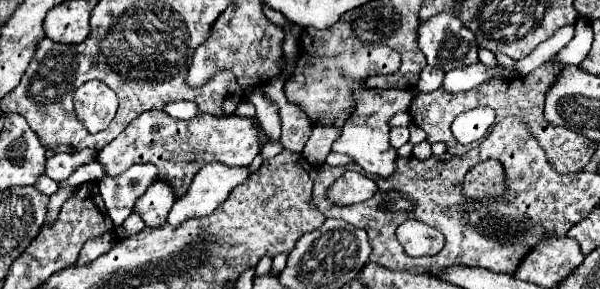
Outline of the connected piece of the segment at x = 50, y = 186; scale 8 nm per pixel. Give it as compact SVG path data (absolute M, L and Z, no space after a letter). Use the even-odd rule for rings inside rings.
M45 174L38 178L35 184L35 187L40 192L48 196L51 196L53 193L55 193L59 189L58 183L50 179Z

